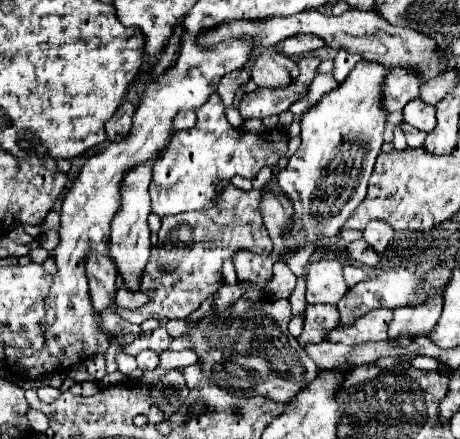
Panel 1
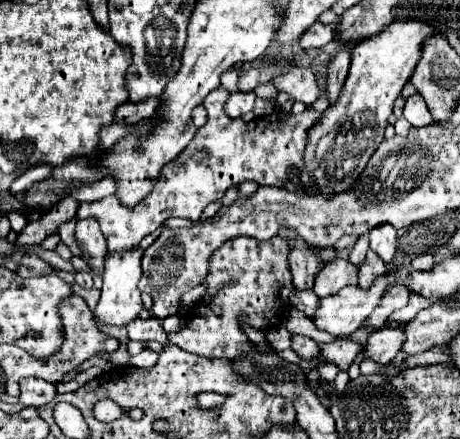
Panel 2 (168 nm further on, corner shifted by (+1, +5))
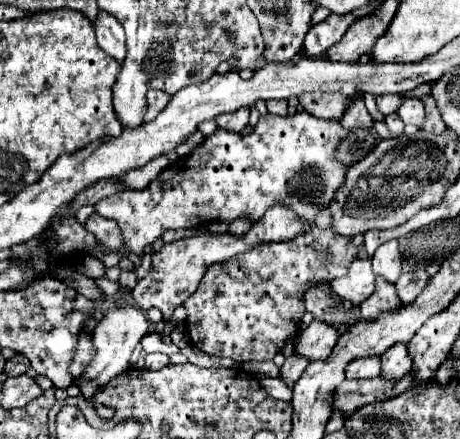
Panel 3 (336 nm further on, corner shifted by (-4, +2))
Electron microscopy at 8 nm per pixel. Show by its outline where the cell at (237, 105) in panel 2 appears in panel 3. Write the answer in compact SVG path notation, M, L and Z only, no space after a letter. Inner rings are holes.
M249 108L243 110L235 110L231 114L221 114L215 118L217 126L225 128L225 130L233 130L233 132L243 132L249 126Z

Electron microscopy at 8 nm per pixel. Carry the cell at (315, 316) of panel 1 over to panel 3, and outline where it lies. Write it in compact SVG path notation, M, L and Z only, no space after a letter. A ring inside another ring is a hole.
M291 354L289 358L285 358L285 364L281 366L281 376L287 382L287 386L293 386L297 382L297 378L303 374L303 370L307 368L307 360L305 358L295 358L295 354Z

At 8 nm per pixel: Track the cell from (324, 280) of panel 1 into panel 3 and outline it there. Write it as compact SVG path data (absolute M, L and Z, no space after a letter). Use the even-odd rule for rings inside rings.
M355 260L351 262L347 274L343 278L335 278L335 282L329 284L331 292L347 302L359 304L365 298L369 298L373 294L375 288L375 274L371 268L371 260Z

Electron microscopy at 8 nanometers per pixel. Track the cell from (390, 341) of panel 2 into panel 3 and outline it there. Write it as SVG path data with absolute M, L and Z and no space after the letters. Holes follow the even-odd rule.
M367 356L357 358L347 366L347 378L375 378L379 376L379 358L381 356Z

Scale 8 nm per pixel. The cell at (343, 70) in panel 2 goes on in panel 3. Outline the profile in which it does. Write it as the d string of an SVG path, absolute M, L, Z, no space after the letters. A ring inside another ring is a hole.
M351 94L351 106L347 106L347 114L339 120L345 130L357 130L357 128L373 128L373 118L365 108L363 94Z

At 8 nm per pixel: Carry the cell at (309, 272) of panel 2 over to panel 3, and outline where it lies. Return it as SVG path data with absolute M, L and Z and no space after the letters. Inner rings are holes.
M309 286L303 294L305 308L313 314L313 318L325 318L333 324L341 324L345 320L345 312L351 304L343 304L339 298L335 298L329 290L329 286Z

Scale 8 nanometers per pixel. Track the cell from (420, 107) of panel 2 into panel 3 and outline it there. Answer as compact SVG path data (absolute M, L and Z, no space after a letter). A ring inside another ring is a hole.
M407 98L401 108L397 110L397 114L401 116L401 120L405 124L415 124L417 128L423 126L423 118L425 118L425 108L423 102L419 98Z

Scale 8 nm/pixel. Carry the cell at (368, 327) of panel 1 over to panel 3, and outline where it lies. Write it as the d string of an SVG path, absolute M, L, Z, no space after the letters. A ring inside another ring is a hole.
M423 268L403 272L399 276L399 282L395 282L395 290L397 290L401 302L403 304L413 302L419 296L419 292L425 288L427 280L429 280L429 276L427 276L427 272Z

